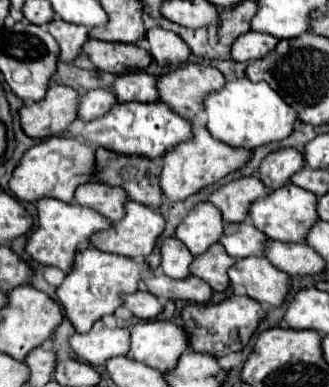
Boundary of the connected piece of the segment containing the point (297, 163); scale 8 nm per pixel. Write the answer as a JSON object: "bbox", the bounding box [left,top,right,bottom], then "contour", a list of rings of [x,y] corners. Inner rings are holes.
{"bbox":[259,148,305,190],"contour":[[[279,148],[261,160],[259,180],[269,190],[281,188],[301,166],[305,166],[301,152],[297,152],[295,148]]]}

